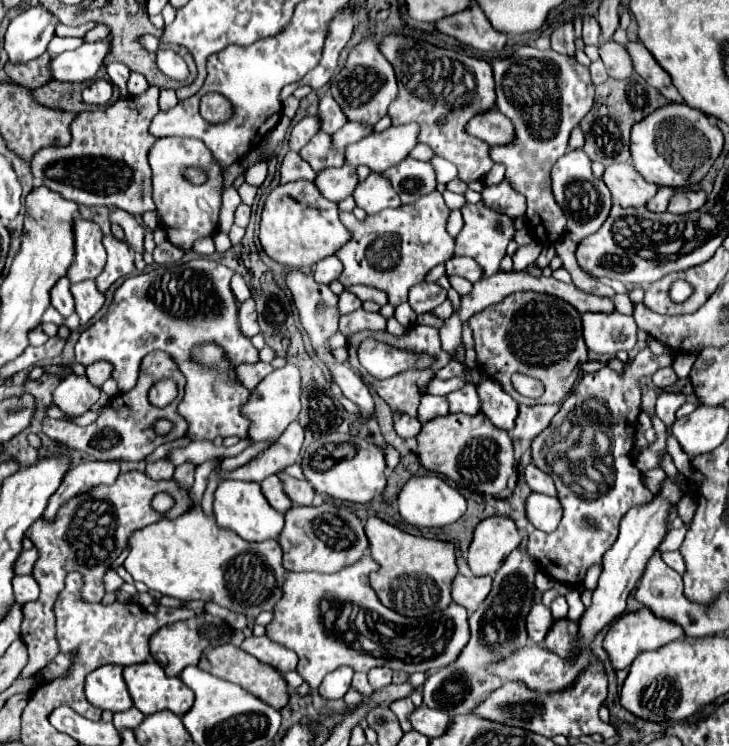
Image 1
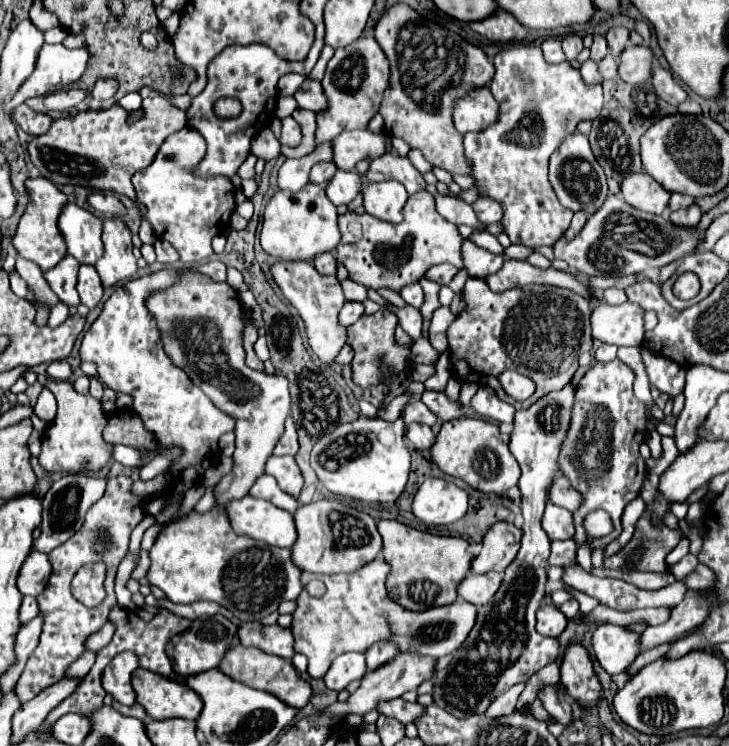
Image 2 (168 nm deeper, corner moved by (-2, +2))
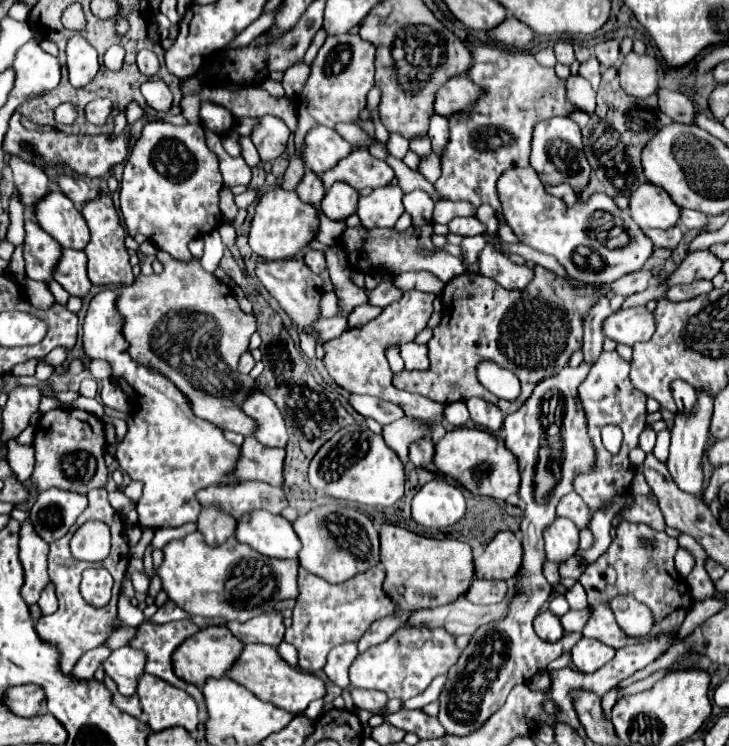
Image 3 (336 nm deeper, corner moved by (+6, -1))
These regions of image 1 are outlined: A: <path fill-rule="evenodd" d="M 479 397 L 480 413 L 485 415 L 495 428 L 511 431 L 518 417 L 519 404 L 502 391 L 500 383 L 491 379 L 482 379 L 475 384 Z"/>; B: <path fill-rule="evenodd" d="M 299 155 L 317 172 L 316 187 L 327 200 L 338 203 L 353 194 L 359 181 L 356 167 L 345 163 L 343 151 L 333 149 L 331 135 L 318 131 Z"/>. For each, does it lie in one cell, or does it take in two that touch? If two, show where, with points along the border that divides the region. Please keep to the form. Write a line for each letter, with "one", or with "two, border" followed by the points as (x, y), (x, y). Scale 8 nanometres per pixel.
A: one
B: two, border (345, 163), (337, 167), (327, 167), (317, 173)

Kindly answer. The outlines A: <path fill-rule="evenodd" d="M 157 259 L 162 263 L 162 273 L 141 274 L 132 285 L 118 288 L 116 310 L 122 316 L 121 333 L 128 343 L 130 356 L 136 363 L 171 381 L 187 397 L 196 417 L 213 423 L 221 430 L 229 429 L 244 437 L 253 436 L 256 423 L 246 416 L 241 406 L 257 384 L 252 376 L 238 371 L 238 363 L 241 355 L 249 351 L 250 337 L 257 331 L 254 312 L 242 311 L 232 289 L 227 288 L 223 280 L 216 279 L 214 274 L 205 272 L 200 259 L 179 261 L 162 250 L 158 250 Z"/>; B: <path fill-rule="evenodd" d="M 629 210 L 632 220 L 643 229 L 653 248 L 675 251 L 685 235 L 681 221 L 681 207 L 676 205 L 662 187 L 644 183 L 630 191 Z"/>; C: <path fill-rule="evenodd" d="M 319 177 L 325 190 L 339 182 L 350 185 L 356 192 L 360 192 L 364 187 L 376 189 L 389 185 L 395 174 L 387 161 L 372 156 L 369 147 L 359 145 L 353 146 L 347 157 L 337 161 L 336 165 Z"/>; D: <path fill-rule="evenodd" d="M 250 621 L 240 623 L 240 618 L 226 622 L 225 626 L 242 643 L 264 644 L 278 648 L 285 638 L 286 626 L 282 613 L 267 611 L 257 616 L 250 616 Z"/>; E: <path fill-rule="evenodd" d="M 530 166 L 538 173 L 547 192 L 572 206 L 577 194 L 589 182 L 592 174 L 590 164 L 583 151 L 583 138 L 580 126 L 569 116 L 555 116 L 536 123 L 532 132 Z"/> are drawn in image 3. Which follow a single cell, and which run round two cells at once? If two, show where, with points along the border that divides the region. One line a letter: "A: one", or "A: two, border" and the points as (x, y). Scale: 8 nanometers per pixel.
A: one
B: two, border (678, 224), (666, 229), (652, 227), (643, 229)
C: one
D: one
E: two, border (546, 187), (548, 185), (568, 183), (576, 194)

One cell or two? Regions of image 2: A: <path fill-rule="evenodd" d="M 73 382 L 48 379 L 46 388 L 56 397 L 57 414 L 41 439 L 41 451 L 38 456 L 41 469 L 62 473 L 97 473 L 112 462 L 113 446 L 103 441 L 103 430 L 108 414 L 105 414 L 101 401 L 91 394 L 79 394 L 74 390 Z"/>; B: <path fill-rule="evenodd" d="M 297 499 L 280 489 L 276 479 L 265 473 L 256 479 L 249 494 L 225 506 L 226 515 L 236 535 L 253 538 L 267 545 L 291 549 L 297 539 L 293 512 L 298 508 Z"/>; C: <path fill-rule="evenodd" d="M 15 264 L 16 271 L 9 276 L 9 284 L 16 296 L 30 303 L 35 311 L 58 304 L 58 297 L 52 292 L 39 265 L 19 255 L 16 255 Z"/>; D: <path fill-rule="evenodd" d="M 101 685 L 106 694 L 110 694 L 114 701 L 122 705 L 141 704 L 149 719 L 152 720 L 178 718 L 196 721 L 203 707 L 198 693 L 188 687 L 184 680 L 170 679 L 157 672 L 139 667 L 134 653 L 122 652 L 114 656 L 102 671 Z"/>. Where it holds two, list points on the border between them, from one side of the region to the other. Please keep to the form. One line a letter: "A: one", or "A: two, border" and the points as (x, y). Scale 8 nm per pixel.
A: one
B: two, border (249, 492), (254, 497), (267, 499), (274, 505), (292, 513)
C: two, border (15, 272), (27, 283), (35, 296), (39, 300), (43, 300), (48, 307)
D: two, border (138, 666), (130, 677), (130, 683), (135, 694), (135, 702)

